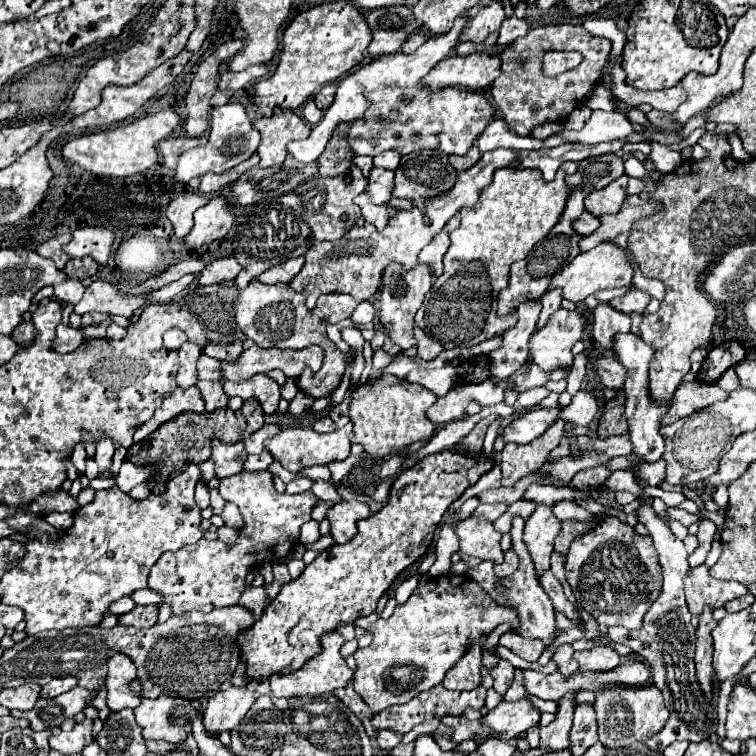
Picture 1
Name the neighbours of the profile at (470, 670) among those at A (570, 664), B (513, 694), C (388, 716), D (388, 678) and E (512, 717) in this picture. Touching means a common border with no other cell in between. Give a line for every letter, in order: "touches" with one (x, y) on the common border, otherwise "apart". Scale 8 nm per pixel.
A: apart
B: apart
C: touches (458, 689)
D: touches (459, 659)
E: apart

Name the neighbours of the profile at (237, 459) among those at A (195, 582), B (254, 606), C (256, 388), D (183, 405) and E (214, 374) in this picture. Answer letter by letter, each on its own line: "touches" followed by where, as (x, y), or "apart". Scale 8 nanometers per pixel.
A: touches (231, 475)
B: apart
C: apart
D: apart
E: apart

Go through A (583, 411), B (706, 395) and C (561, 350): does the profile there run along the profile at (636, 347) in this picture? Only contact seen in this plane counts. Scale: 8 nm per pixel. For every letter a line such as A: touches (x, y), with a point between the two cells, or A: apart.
A: apart
B: touches (664, 413)
C: apart

